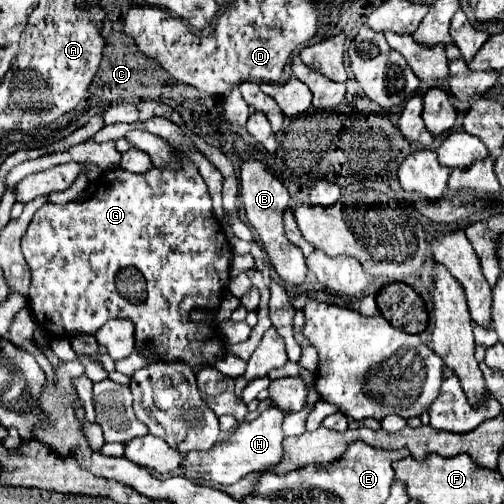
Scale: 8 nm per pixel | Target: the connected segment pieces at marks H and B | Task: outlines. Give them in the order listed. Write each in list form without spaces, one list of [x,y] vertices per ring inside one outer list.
[[[268,408],[256,420],[244,422],[242,428],[238,428],[234,440],[230,440],[230,444],[216,444],[214,448],[210,448],[210,452],[190,452],[190,456],[186,456],[182,462],[186,476],[192,482],[212,482],[218,486],[230,486],[252,472],[262,472],[278,464],[284,458],[282,420],[282,410]]]
[[[250,158],[242,164],[242,170],[240,170],[240,194],[242,194],[246,218],[252,224],[252,228],[258,232],[258,236],[264,244],[264,250],[268,252],[270,262],[276,268],[276,272],[284,278],[286,284],[302,284],[306,278],[304,254],[298,246],[294,246],[294,244],[290,244],[290,240],[286,240],[284,228],[282,228],[282,212],[290,204],[290,194],[288,194],[286,186],[260,160]]]

